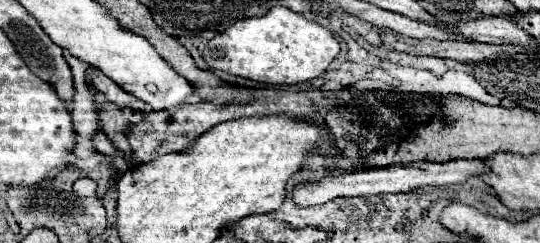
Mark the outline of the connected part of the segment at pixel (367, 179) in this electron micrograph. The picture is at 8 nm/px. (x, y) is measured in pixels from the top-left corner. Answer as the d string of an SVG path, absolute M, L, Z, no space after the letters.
M474 158L474 160L448 160L448 162L412 162L412 164L396 164L386 168L370 168L360 172L348 172L340 176L326 176L316 184L298 186L294 190L294 202L298 206L314 206L324 204L326 200L334 200L338 196L368 196L368 194L384 194L384 192L410 192L424 186L452 186L462 184L472 176L486 176L488 162Z

